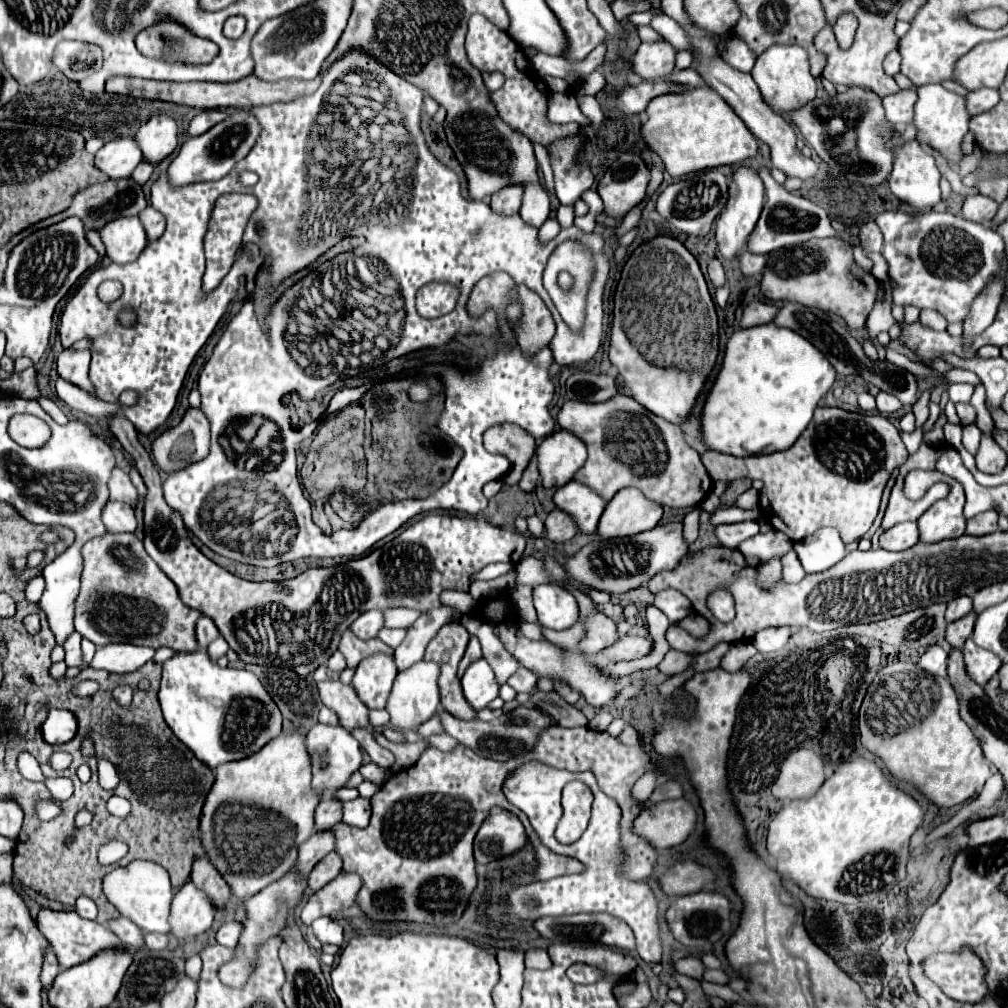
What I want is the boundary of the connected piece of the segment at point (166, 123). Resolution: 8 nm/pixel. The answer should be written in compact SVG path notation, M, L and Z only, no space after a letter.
M152 116L140 126L134 140L138 142L144 160L158 164L174 152L178 144L178 126L170 116Z

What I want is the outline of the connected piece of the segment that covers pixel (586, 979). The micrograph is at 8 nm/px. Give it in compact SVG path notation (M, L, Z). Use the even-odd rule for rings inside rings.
M580 962L578 964L572 964L566 974L576 984L592 984L592 982L596 982L596 980L602 978L602 972L598 968L592 968L592 966L580 964Z

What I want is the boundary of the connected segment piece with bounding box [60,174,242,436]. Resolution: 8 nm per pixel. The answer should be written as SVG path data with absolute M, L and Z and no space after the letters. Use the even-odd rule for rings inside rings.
M162 174L152 186L150 198L150 204L166 216L166 232L162 238L150 242L132 264L110 264L92 270L86 284L68 300L64 316L60 318L62 346L68 348L72 342L82 338L90 340L90 380L100 400L118 404L124 390L138 392L138 402L124 408L124 416L144 436L152 434L170 416L194 356L206 344L238 290L238 278L242 274L236 260L218 288L210 294L202 292L202 242L214 202L220 194L222 180L190 184L182 186L182 190L174 190L166 184L166 174ZM108 278L124 284L122 298L112 304L104 304L96 296L96 286ZM124 308L134 310L136 324L122 326L118 322L118 314Z

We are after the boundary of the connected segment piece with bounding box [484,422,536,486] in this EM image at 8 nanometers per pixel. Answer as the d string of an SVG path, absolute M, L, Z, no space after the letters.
M496 424L484 434L484 448L490 454L506 456L510 462L510 470L504 476L504 484L518 484L522 472L526 470L530 458L536 450L536 440L526 434L524 428L516 424Z

